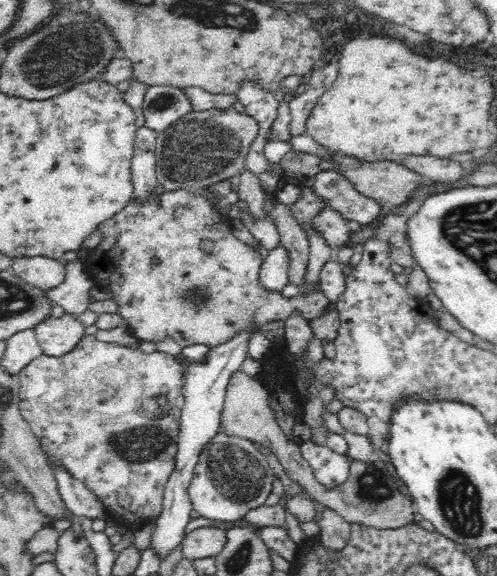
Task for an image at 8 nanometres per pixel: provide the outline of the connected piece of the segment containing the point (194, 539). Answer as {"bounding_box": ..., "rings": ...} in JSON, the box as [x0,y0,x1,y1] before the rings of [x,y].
{"bounding_box":[182,527,228,558],"rings":[[[202,527],[192,530],[182,539],[182,552],[185,558],[215,556],[221,552],[228,541],[227,529]]]}

